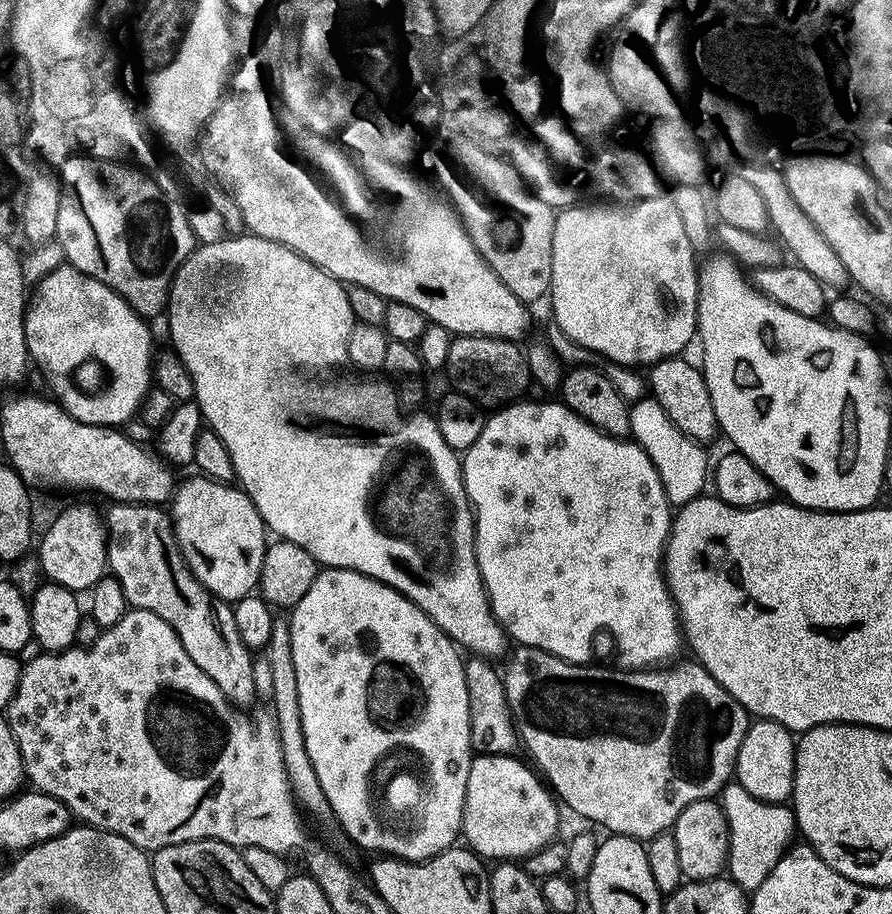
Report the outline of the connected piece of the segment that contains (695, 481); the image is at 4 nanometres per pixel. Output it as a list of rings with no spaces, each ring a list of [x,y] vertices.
[[[645,398],[636,405],[633,403],[628,409],[628,417],[631,439],[639,444],[658,470],[658,478],[662,482],[669,505],[683,506],[701,495],[710,476],[710,460],[708,464],[707,454],[700,449],[703,447],[686,434],[679,432],[656,400]]]

